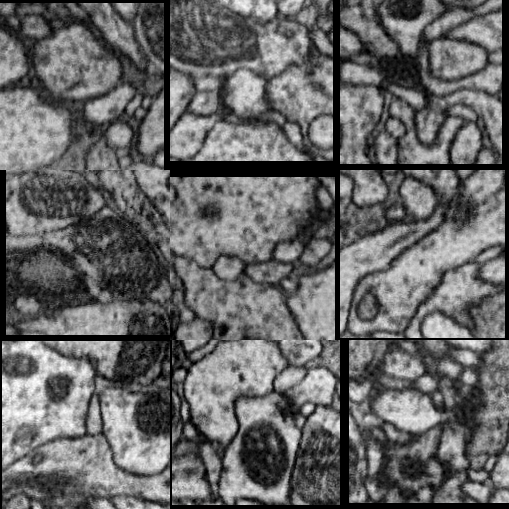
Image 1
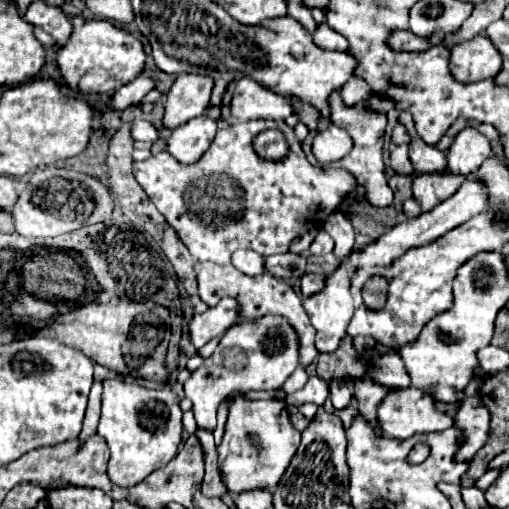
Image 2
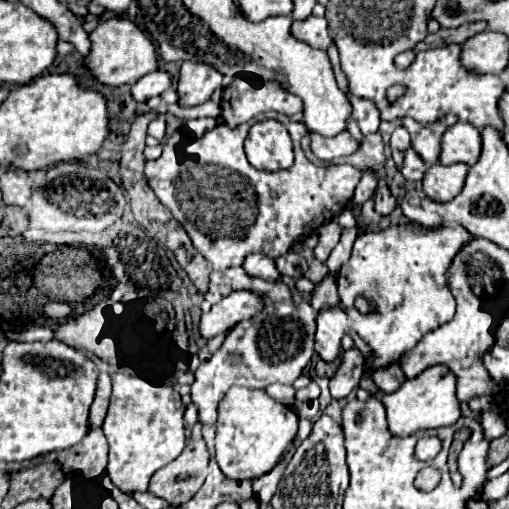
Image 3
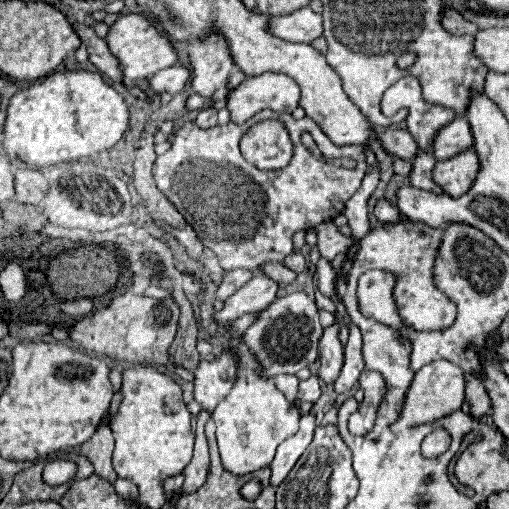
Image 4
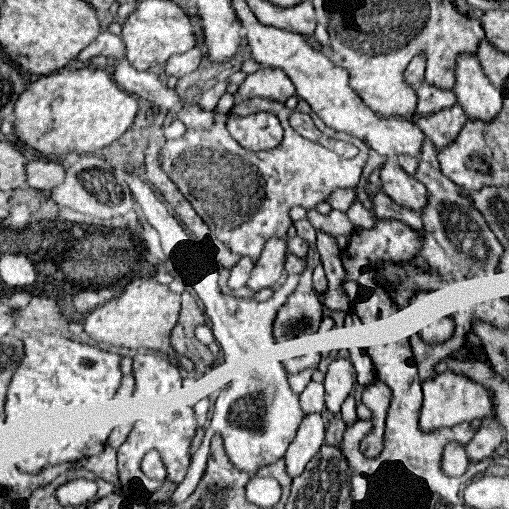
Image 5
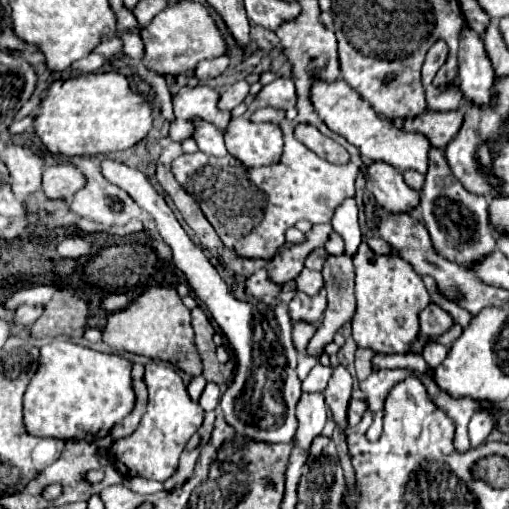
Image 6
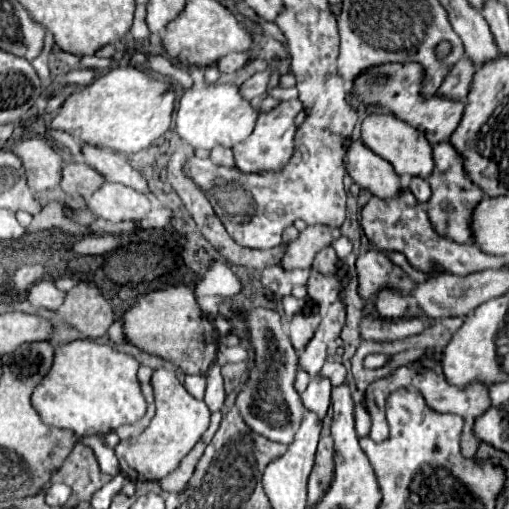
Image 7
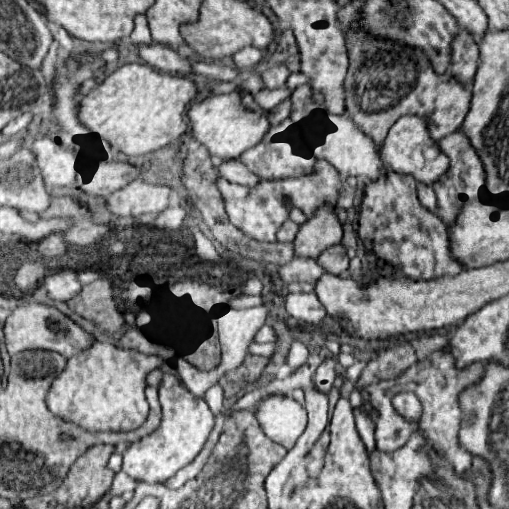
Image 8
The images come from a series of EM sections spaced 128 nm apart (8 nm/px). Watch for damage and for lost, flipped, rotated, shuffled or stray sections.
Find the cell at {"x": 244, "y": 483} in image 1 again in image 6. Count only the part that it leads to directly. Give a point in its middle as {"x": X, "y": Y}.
{"x": 261, "y": 404}

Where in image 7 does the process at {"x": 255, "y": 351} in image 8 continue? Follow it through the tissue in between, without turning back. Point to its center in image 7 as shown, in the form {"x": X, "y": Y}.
{"x": 226, "y": 355}

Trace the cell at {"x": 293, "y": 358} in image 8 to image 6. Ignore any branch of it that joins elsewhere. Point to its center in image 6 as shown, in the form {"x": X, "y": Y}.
{"x": 311, "y": 308}

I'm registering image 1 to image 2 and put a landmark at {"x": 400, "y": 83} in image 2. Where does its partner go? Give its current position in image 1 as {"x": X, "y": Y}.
{"x": 393, "y": 77}

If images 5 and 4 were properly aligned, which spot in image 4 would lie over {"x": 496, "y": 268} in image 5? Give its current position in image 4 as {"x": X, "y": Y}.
{"x": 498, "y": 276}

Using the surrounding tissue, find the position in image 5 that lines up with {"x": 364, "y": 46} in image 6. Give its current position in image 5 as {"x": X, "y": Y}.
{"x": 363, "y": 42}

